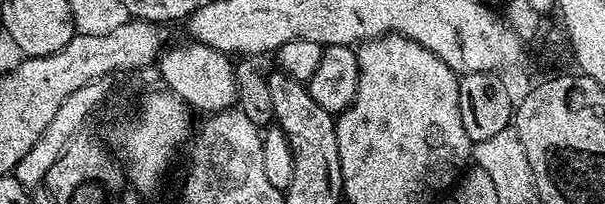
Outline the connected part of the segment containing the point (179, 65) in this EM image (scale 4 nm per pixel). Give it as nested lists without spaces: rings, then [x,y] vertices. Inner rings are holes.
[[[191,44],[187,46],[175,46],[166,51],[158,59],[157,69],[163,73],[166,87],[171,90],[176,97],[182,99],[194,111],[204,110],[204,115],[220,114],[222,110],[230,110],[238,103],[239,85],[237,84],[237,76],[235,75],[235,62],[232,61],[226,53],[218,51],[217,48],[205,47],[203,45]]]

